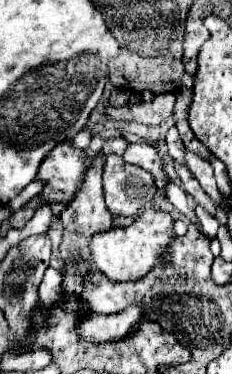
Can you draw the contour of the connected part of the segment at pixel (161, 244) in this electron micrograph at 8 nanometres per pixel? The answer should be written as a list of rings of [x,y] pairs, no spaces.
[[[147,210],[125,228],[113,228],[109,232],[95,234],[91,240],[91,254],[93,266],[101,270],[113,282],[135,282],[145,278],[167,252],[169,242],[175,238],[173,234],[173,218],[161,210]]]

